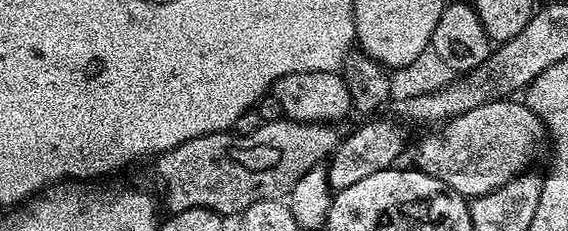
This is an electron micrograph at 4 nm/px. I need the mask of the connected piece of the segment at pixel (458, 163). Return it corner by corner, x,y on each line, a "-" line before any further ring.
512,97
495,99
470,109
457,119
449,119
442,127
444,135
428,135
421,141
416,151
415,166
460,197
488,195
491,191
502,189
502,185
517,175
525,174
529,170
528,162
539,157
540,146
546,143
546,128
544,122
529,109
527,102
515,103
514,100

